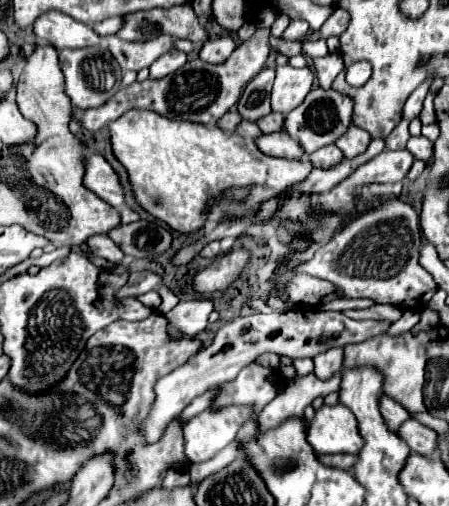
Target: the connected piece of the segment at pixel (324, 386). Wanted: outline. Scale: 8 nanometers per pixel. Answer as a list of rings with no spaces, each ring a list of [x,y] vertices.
[[[309,373],[305,377],[297,377],[293,383],[287,383],[287,389],[283,391],[283,395],[277,395],[259,413],[257,425],[261,433],[279,427],[283,421],[291,417],[303,417],[305,407],[311,405],[315,397],[325,397],[337,391],[339,383],[341,383],[341,373],[337,373],[327,381],[321,381]]]

